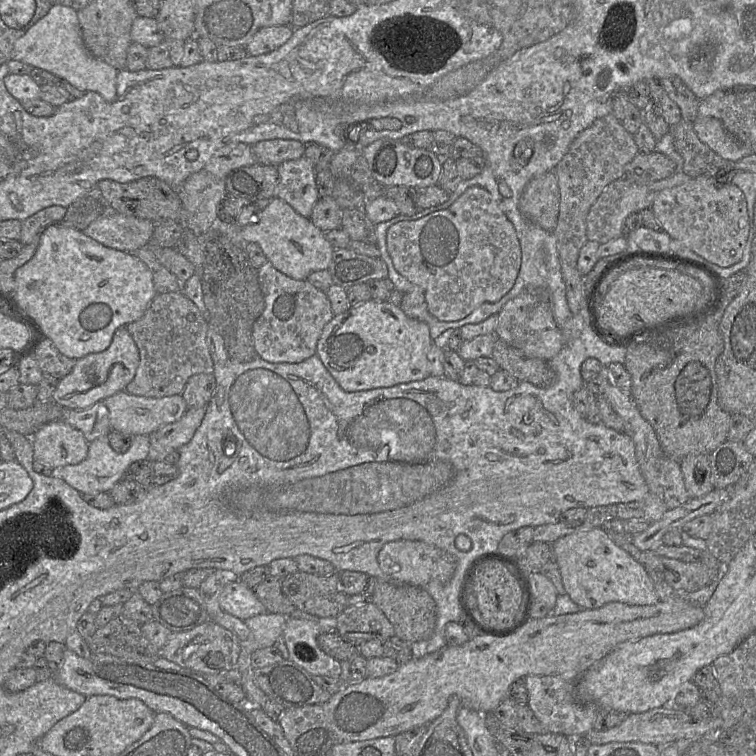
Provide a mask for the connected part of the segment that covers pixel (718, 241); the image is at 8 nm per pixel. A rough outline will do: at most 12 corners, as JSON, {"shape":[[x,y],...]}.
{"shape":[[701,174],[650,209],[672,240],[708,262],[741,260],[745,195]]}

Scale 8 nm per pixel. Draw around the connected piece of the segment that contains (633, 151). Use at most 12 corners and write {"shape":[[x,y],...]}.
{"shape":[[610,113],[555,167],[553,235],[572,314],[585,306],[577,269],[591,206],[638,154]]}

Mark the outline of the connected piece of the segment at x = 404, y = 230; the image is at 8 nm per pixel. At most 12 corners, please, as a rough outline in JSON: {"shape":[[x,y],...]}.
{"shape":[[483,187],[386,234],[429,313],[513,287],[521,248]]}

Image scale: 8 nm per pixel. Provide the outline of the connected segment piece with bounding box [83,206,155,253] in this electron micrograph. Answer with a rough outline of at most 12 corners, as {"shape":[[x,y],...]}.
{"shape":[[108,206],[83,232],[134,253],[148,245],[148,219]]}

